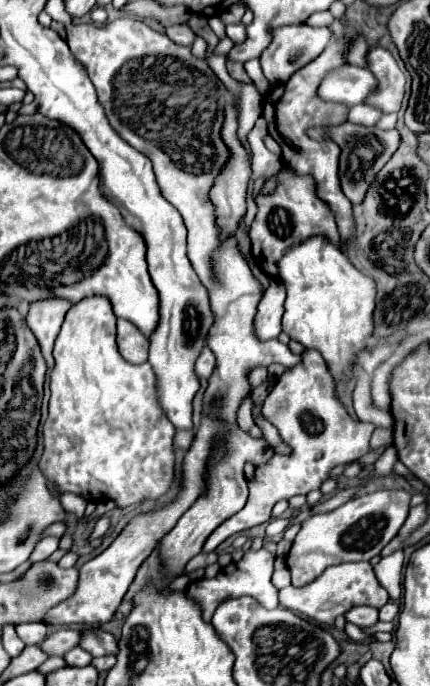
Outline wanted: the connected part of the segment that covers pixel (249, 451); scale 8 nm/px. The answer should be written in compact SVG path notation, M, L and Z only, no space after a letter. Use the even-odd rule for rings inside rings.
M234 428L234 432L226 438L226 454L220 456L216 454L210 460L208 468L208 478L206 478L206 492L182 514L178 524L162 538L158 546L158 560L162 564L162 570L166 576L180 576L184 572L184 566L188 564L190 558L194 558L200 550L206 538L230 516L240 511L248 499L248 486L245 480L244 464L246 462L256 463L258 466L264 465L274 454L273 448L266 444L266 440L256 440L250 434L242 432L240 428ZM264 444L264 446L260 446ZM264 450L264 452L260 452Z

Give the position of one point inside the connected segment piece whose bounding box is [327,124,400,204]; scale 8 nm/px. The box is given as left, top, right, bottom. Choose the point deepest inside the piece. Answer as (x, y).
(365, 150)

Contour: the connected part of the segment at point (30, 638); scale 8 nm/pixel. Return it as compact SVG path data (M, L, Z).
M28 622L28 624L18 624L16 632L24 644L40 644L46 638L48 628L44 622Z

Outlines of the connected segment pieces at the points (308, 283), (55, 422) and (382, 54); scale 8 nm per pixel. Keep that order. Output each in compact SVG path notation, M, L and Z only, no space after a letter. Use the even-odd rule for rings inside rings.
M322 234L310 236L300 246L294 246L278 262L278 270L280 270L280 280L284 282L286 292L288 292L288 298L286 298L286 304L284 304L286 312L284 312L284 318L282 318L282 330L292 340L298 340L302 346L310 346L310 348L318 350L324 356L324 360L328 362L328 366L334 374L334 380L340 380L350 370L356 354L360 350L364 350L364 340L372 334L370 318L372 318L374 298L376 298L374 280L368 278L366 274L362 274L350 262L350 258L334 242L330 242Z
M90 296L72 306L54 344L56 366L50 374L50 404L44 422L44 454L40 470L52 494L78 494L90 502L112 500L118 508L160 498L174 478L172 438L176 428L156 402L154 370L148 362L134 366L118 354L116 316L104 296Z
M374 46L374 48L368 50L366 62L368 62L366 68L376 76L378 86L364 100L364 104L382 110L382 114L398 112L402 96L404 96L404 82L406 82L406 78L400 72L394 56L386 48Z

